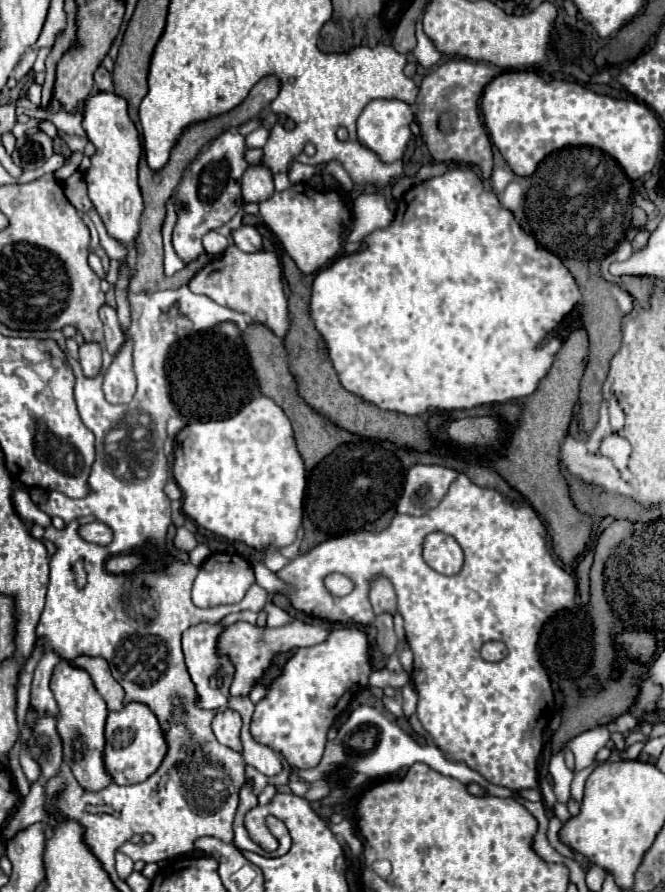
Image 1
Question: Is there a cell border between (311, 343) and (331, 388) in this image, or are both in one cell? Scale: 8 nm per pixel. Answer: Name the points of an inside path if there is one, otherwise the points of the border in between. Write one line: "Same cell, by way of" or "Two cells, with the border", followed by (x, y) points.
Same cell, by way of (312, 368)

